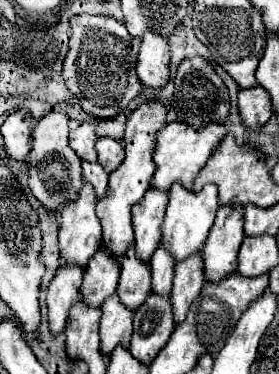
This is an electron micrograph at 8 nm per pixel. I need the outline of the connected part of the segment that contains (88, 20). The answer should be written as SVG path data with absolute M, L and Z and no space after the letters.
M71 16L71 40L63 62L63 80L81 102L85 114L107 120L123 112L127 104L137 98L137 94L143 90L135 74L139 46L141 40L133 40L127 34L125 24L111 16Z

